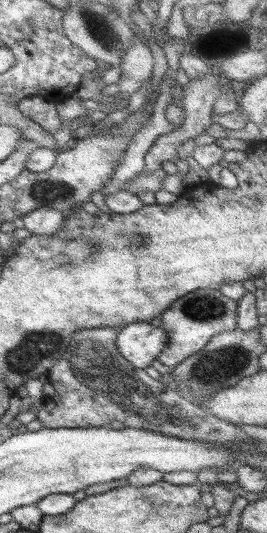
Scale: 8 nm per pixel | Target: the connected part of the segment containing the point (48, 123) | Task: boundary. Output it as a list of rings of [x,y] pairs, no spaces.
[[[39,96],[22,98],[17,103],[17,109],[32,122],[53,135],[59,127],[60,121],[56,115],[54,103]]]

